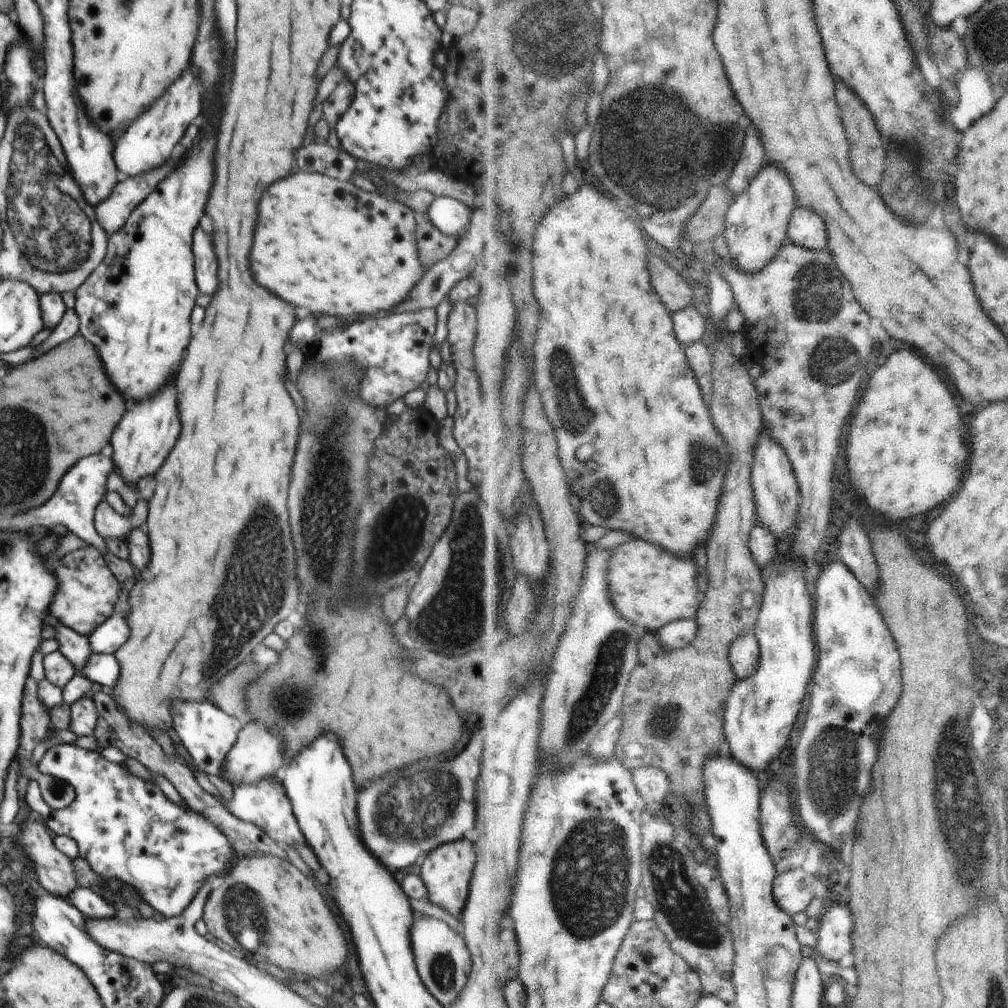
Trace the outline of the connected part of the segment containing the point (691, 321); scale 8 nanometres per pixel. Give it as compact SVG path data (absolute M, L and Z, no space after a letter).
M694 304L690 308L674 312L673 316L676 334L685 348L702 341L704 334L708 332L709 318L704 318L702 312Z

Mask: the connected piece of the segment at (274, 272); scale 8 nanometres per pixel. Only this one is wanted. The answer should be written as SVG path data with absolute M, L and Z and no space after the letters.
M296 172L290 174L284 180L278 180L268 188L268 192L262 196L258 204L258 224L256 224L256 236L254 236L254 246L250 252L250 268L252 274L256 276L256 282L280 296L282 300L294 304L296 307L302 307L310 310L314 315L326 314L326 316L342 316L342 318L352 318L352 316L374 316L388 313L396 304L400 304L412 288L420 282L420 278L425 275L424 264L420 262L418 256L418 246L416 246L416 218L414 211L399 201L388 200L381 193L369 193L360 189L349 180L336 180L329 176L306 172Z

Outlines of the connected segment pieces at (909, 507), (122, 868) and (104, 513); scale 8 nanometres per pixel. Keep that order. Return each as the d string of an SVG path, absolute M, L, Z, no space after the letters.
M900 350L874 374L866 402L870 402L870 406L860 406L856 420L852 418L854 428L852 438L848 438L854 488L866 496L870 506L878 506L880 512L886 514L888 522L902 522L912 516L926 514L928 510L948 500L954 490L960 488L964 476L970 470L970 450L964 442L964 424L960 418L960 408L956 406L958 402L940 372L916 352Z
M74 743L52 746L36 765L38 772L28 772L28 774L24 774L24 776L30 779L25 794L25 802L28 804L28 807L38 815L40 820L53 835L66 835L78 844L79 857L84 858L90 865L90 868L92 868L98 876L101 876L103 879L113 878L116 880L116 878L120 878L122 882L132 884L136 890L140 890L142 898L144 898L154 910L158 908L158 912L162 912L164 916L178 916L178 914L190 904L192 898L198 894L202 882L206 882L210 876L222 875L231 866L233 860L236 859L236 852L234 852L230 840L226 840L226 836L224 836L214 824L210 824L208 820L204 820L204 816L196 814L188 807L185 809L174 804L164 796L159 786L156 786L156 783L152 784L146 782L146 780L142 780L142 778L136 777L124 768L124 764L109 762L100 753L101 751L79 748Z
M104 498L96 506L96 530L104 540L124 538L124 536L130 534L132 528L142 526L146 522L146 514L148 514L146 504L138 502L130 516L121 516Z

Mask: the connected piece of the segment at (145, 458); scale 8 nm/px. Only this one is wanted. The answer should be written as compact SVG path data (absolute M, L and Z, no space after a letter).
M166 384L160 392L152 398L140 402L126 402L126 412L118 422L116 430L112 433L109 444L113 448L111 456L116 473L126 482L136 482L142 476L154 474L172 450L176 436L180 432L180 416L178 416L178 398L176 398L176 384Z

